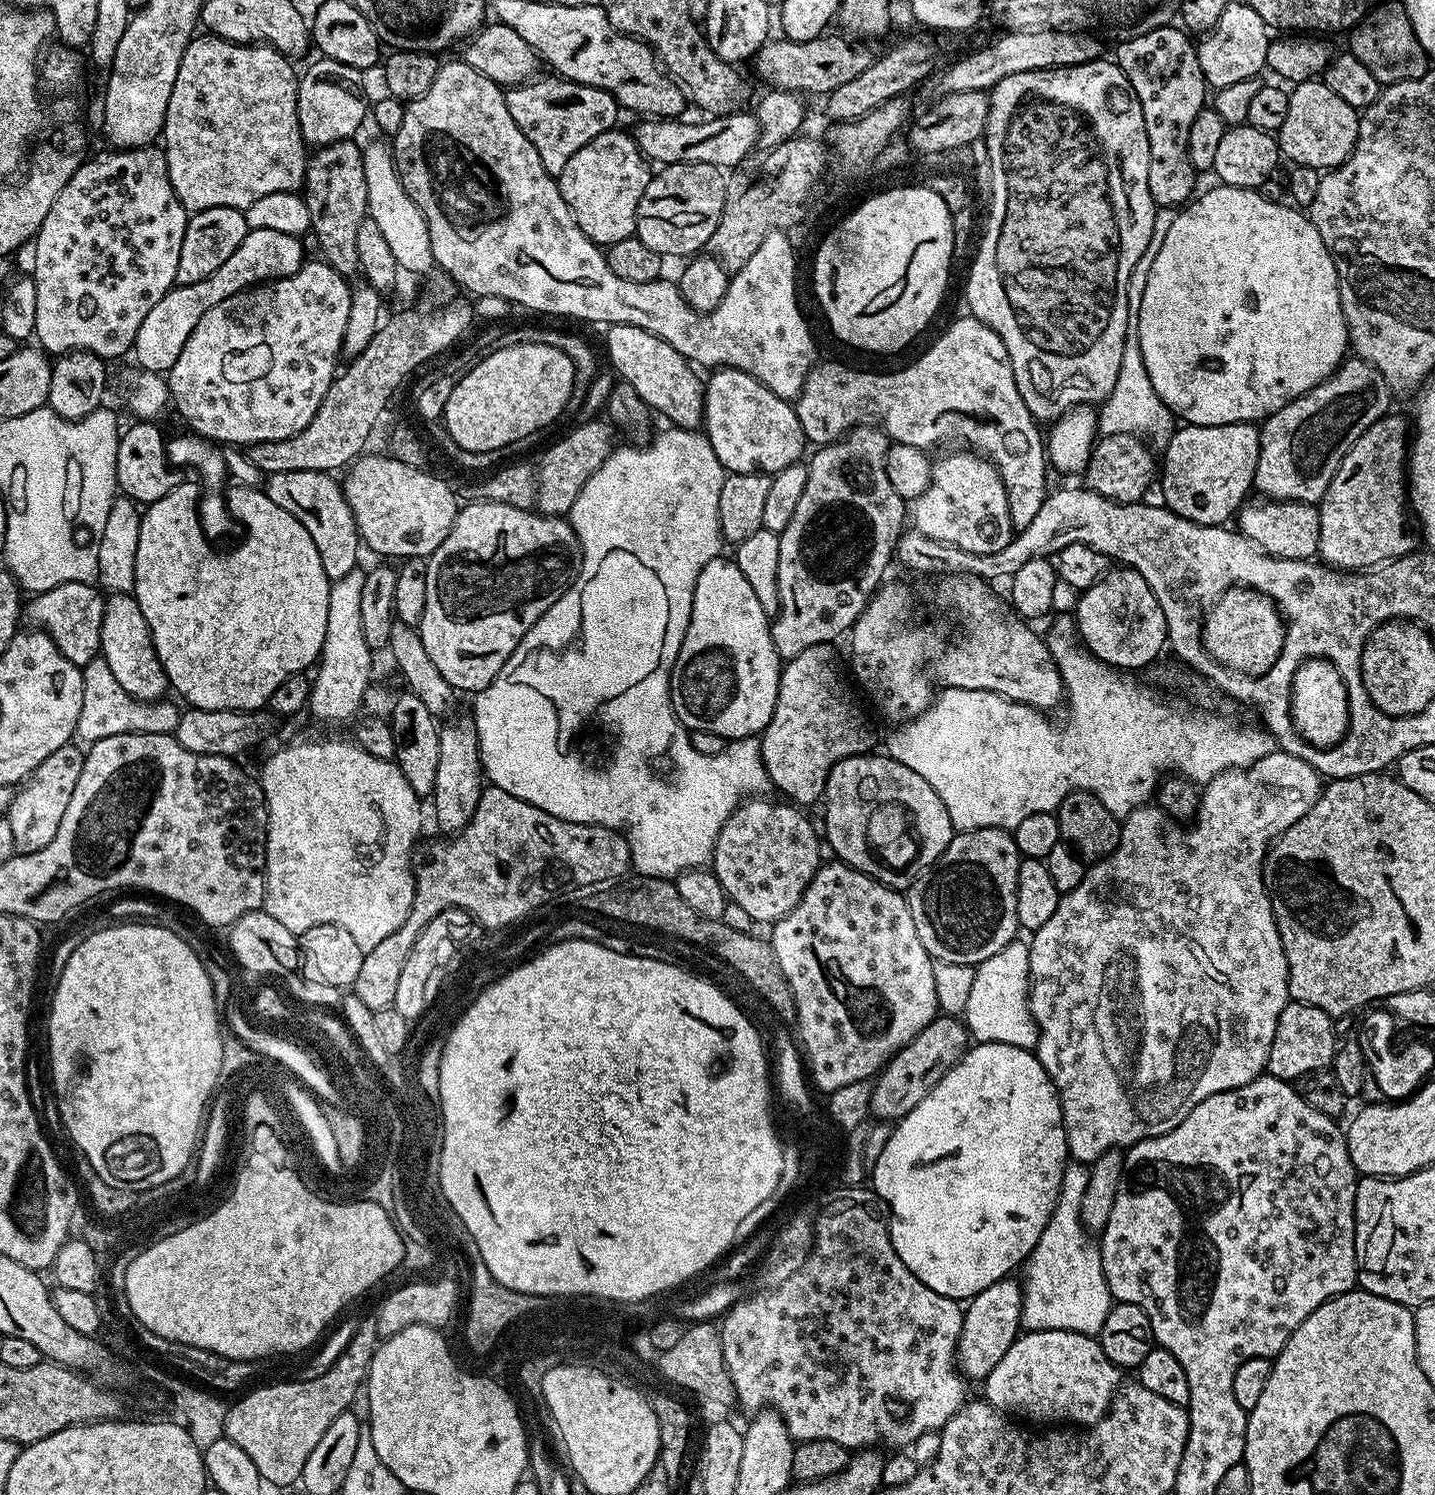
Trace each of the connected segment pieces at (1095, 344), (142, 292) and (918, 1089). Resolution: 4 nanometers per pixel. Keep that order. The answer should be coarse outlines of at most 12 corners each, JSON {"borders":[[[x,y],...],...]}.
{"borders":[[[1119,64],[988,92],[967,311],[1038,422],[1114,390],[1153,247]],[[156,146],[85,159],[36,231],[34,340],[129,355],[189,213]],[[943,1014],[875,1077],[880,1122],[900,1121],[964,1057],[963,1019]]]}

